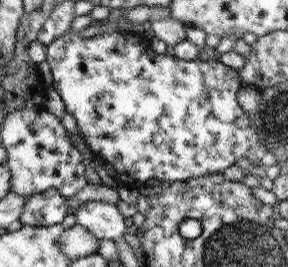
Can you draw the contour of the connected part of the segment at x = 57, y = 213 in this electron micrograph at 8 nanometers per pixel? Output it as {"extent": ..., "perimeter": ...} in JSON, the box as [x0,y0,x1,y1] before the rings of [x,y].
{"extent":[18,188,68,225],"perimeter":[[[54,188],[27,197],[20,213],[18,225],[53,225],[60,223],[68,214],[67,197]]]}

